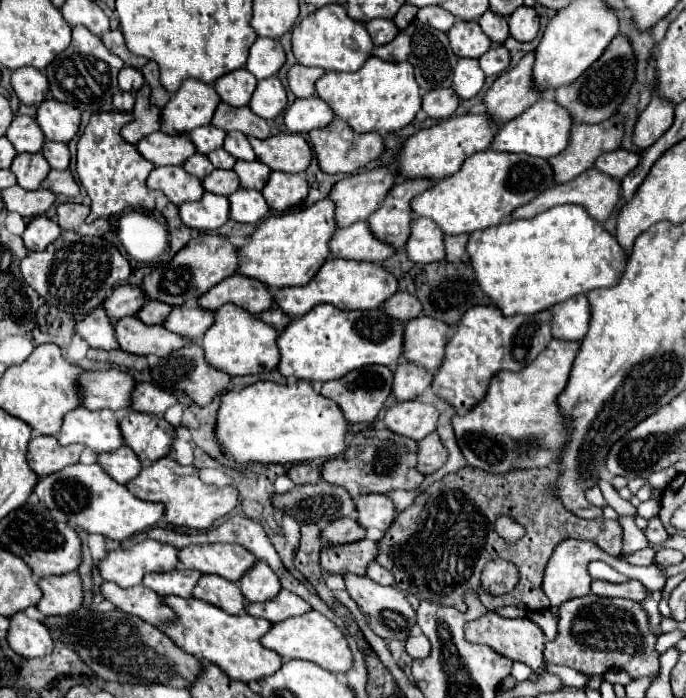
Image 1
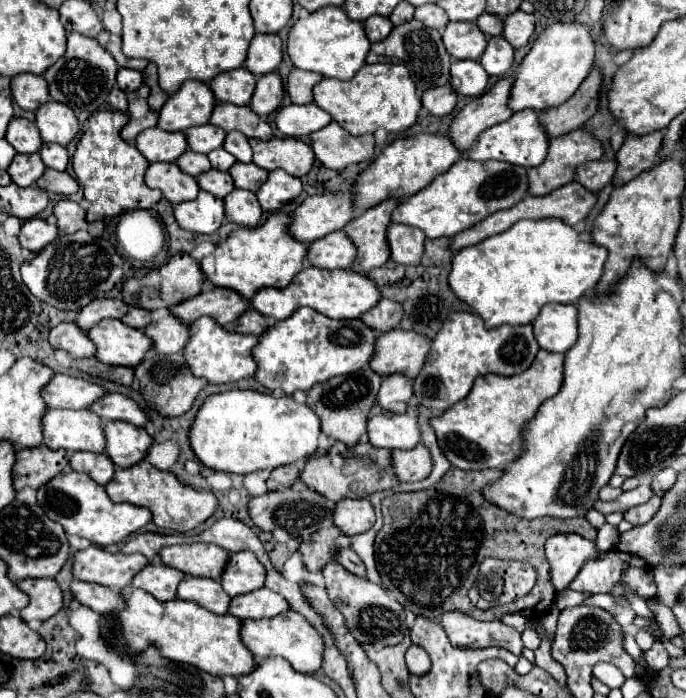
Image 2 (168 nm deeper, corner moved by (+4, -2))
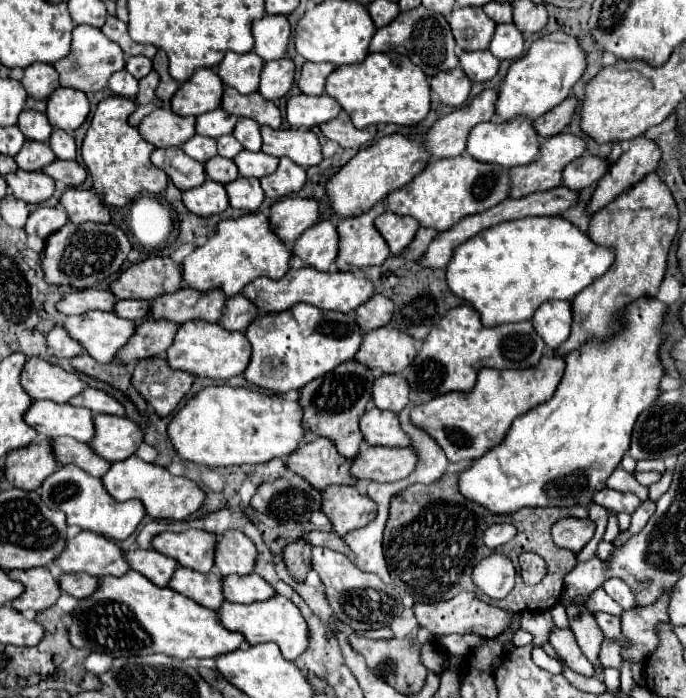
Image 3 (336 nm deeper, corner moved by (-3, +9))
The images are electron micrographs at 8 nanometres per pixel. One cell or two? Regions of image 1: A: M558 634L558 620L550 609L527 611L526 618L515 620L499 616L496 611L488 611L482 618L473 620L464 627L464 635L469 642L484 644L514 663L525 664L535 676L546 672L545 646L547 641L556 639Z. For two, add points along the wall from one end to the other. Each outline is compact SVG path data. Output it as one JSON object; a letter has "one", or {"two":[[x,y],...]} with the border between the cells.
{"A":{"two":[[526,618],[530,619],[548,640]]}}

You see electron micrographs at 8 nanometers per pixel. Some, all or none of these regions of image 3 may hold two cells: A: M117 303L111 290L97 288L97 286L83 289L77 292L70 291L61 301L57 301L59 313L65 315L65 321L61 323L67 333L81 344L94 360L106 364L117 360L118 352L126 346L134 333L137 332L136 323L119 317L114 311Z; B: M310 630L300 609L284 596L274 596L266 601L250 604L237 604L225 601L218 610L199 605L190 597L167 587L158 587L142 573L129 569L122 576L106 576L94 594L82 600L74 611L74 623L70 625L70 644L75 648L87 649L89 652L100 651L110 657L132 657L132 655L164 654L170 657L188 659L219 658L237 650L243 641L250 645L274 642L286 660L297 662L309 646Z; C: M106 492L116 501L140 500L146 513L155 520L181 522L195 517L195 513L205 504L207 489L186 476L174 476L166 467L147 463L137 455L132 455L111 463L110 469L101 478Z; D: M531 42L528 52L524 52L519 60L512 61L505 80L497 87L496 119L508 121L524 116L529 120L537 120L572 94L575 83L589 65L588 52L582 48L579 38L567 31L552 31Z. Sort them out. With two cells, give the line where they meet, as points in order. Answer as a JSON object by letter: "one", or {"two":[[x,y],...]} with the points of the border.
{"A":{"two":[[113,311],[95,309],[82,314],[65,316]]},"B":{"two":[[217,610],[216,613],[219,621],[227,628],[238,631],[245,640]]},"C":"one","D":"one"}

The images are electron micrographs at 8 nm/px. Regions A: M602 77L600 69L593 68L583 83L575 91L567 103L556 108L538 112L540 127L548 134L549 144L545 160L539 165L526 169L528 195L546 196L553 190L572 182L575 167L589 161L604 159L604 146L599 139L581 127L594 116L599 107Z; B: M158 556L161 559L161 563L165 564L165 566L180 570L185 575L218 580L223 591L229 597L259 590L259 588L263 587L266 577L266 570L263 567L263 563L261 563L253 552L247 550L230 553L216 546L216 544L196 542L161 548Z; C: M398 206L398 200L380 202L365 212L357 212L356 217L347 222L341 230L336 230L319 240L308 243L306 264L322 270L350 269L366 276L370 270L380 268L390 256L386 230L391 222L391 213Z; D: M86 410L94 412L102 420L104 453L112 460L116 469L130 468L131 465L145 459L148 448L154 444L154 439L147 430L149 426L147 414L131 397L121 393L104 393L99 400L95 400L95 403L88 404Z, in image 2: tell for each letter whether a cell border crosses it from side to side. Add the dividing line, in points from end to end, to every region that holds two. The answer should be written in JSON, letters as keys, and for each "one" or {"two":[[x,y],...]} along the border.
{"A":{"two":[[580,128],[564,134],[549,139]]},"B":{"two":[[230,553],[223,566],[218,579]]},"C":{"two":[[342,228],[342,231],[355,248],[355,255],[350,269]]},"D":{"two":[[102,421],[119,420],[132,423],[137,427],[143,426],[146,428]]}}

